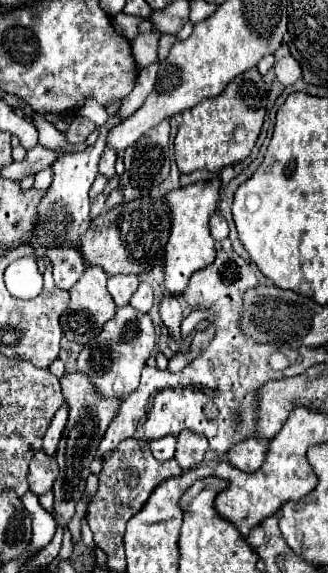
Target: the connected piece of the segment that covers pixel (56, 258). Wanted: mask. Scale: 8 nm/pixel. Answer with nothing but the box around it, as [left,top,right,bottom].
[47,247,87,289]

